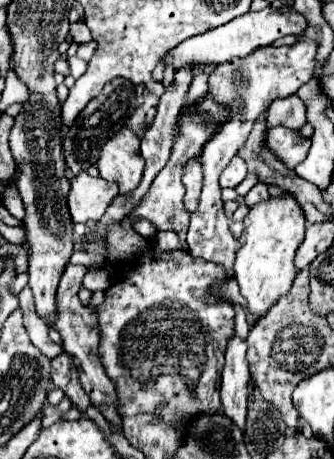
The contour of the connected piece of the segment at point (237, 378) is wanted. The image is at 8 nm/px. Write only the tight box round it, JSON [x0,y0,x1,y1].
[221,335,249,429]

